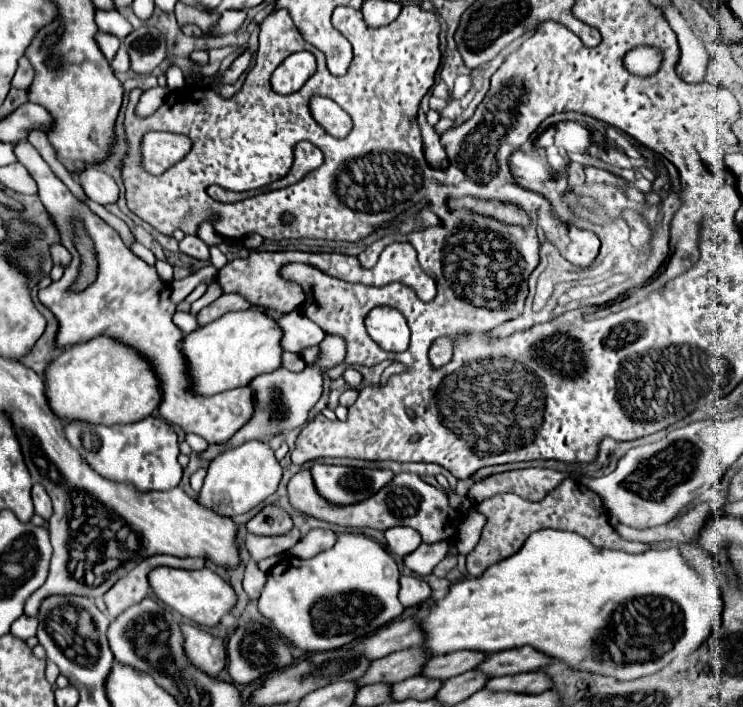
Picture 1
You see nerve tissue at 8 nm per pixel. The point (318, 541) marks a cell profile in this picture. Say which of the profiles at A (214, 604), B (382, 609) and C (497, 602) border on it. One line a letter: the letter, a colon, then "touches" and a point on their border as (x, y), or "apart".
A: apart
B: touches (313, 555)
C: apart

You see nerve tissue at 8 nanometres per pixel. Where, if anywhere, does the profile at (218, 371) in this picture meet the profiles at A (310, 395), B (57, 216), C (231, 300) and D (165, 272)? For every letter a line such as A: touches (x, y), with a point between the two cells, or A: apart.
A: touches (264, 373)
B: touches (188, 377)
C: touches (224, 314)
D: apart

